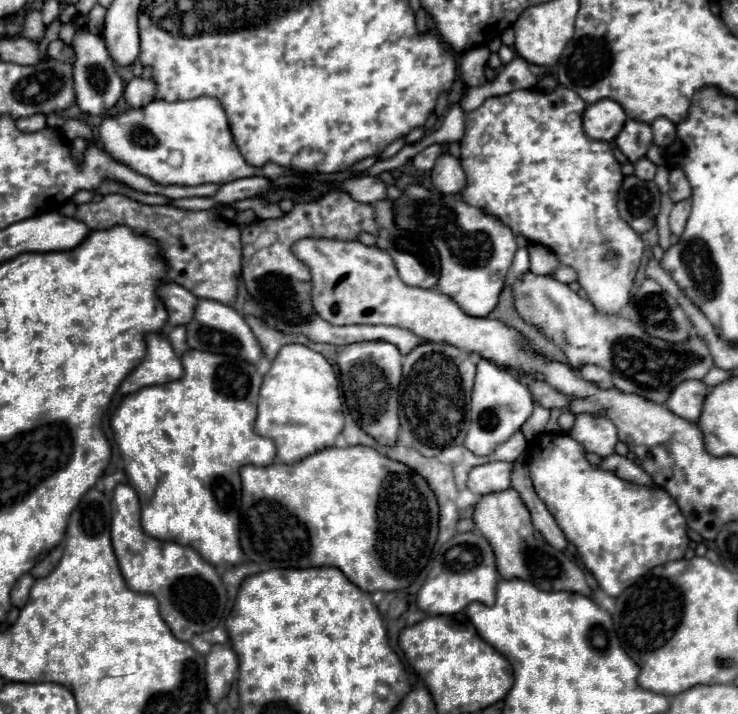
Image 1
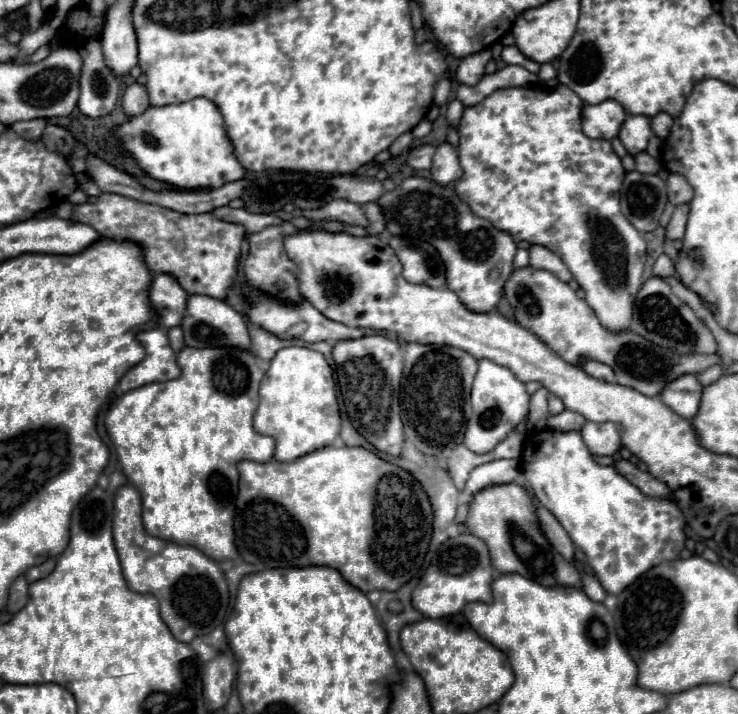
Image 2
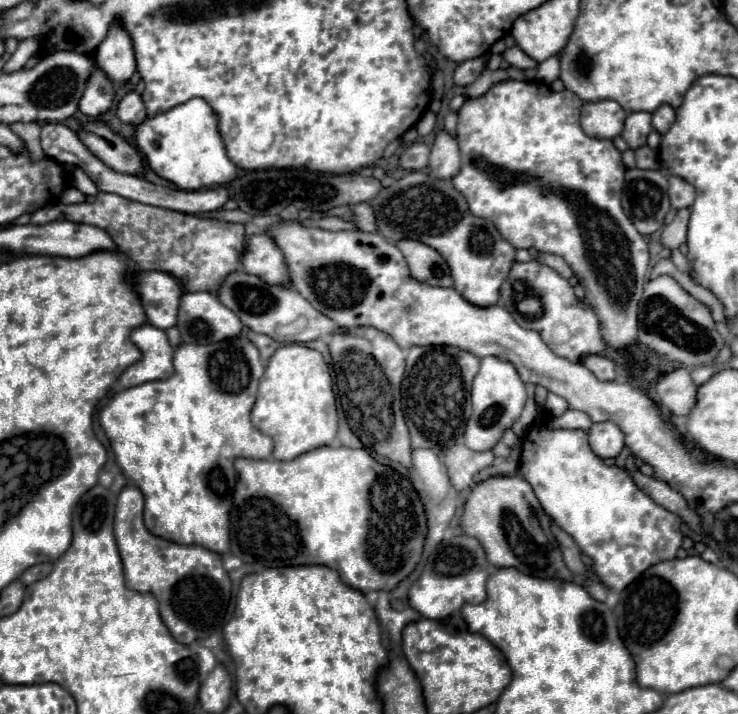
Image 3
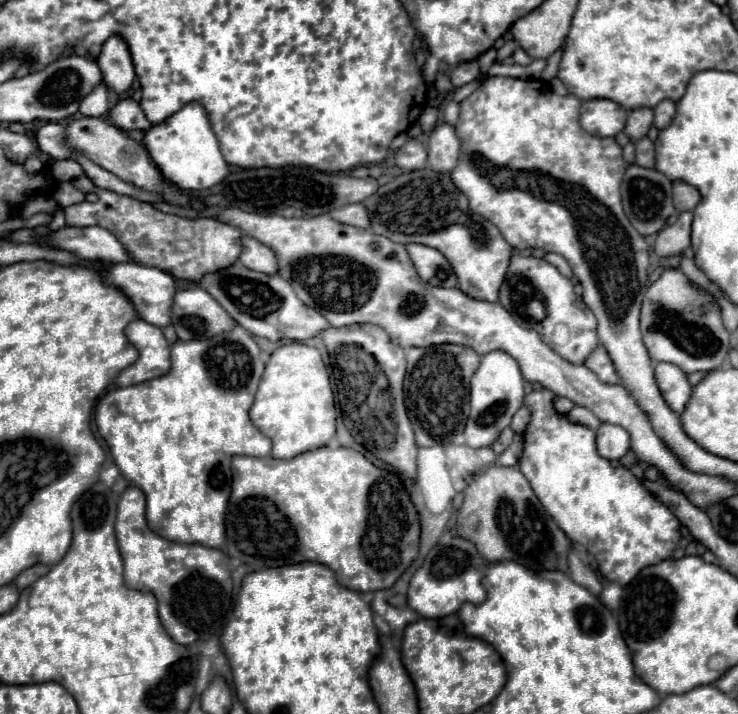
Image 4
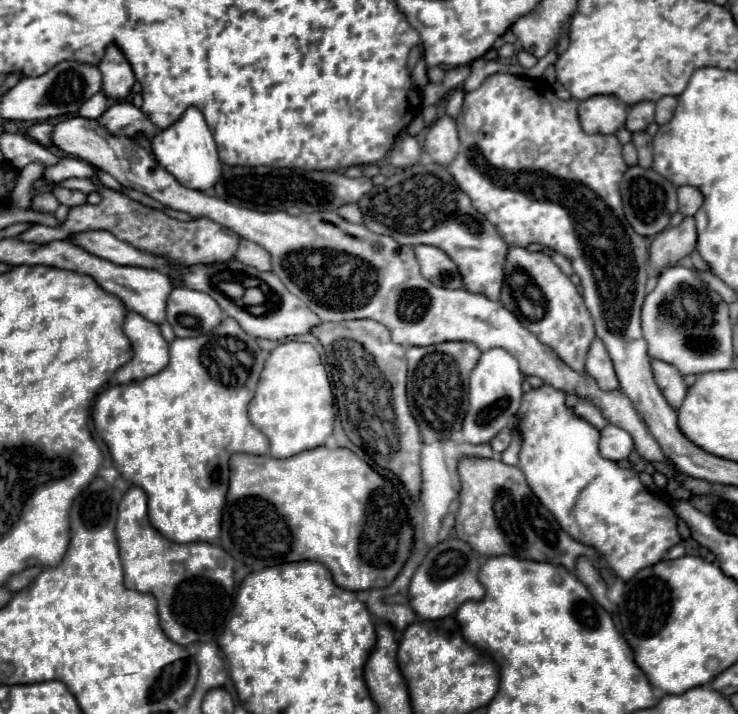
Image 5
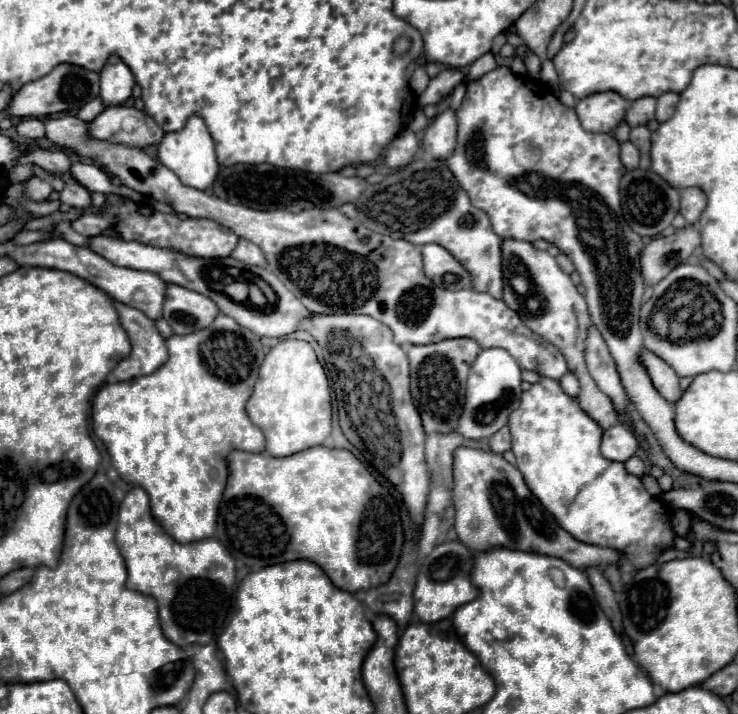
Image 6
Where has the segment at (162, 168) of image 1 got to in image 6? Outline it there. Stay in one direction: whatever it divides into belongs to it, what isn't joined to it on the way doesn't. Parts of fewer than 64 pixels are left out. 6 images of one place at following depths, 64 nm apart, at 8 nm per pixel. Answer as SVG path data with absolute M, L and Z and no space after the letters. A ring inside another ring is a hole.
M190 116L184 124L182 130L176 132L168 132L164 134L164 138L158 144L158 160L170 168L182 184L188 184L196 190L208 190L212 186L212 182L218 176L218 160L216 160L216 152L214 152L214 140L204 124L204 120L200 116Z

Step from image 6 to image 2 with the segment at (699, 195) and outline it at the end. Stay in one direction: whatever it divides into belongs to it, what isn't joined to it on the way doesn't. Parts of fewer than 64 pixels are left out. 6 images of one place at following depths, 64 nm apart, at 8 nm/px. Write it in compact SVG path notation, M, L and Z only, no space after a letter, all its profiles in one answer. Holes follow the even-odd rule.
M670 174L670 178L668 178L668 200L674 206L678 206L678 204L690 202L692 196L694 196L694 190L686 182L686 178L682 174Z

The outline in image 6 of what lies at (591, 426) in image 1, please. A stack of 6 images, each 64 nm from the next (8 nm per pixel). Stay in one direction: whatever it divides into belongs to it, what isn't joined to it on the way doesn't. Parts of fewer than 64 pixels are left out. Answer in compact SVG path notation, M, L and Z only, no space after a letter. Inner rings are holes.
M614 424L608 430L604 430L602 436L602 456L608 460L616 462L626 462L630 456L636 454L638 450L638 440L636 436L626 430L622 424Z

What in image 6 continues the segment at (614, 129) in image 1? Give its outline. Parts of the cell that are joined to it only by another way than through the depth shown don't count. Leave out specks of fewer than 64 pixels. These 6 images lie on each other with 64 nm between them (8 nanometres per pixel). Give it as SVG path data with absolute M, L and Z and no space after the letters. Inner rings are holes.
M598 92L578 100L576 114L588 132L612 132L626 116L626 100L616 92Z

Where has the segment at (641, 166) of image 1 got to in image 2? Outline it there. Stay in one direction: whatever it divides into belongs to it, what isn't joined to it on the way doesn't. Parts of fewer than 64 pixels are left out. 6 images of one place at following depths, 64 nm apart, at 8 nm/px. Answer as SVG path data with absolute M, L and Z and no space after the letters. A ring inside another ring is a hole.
M648 152L636 154L634 160L636 160L636 172L640 174L658 174L658 170L662 168L662 164L656 158L652 158Z

